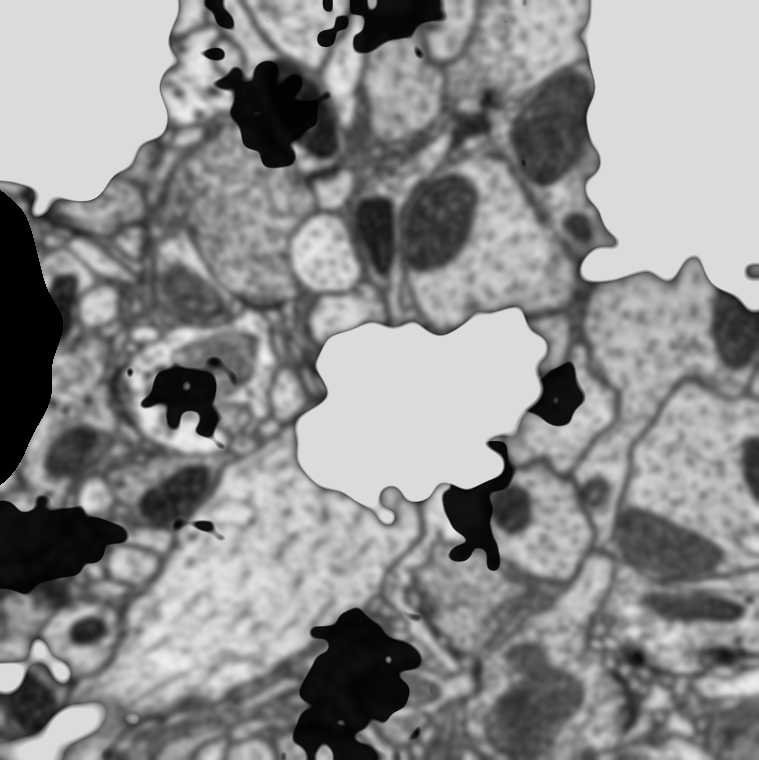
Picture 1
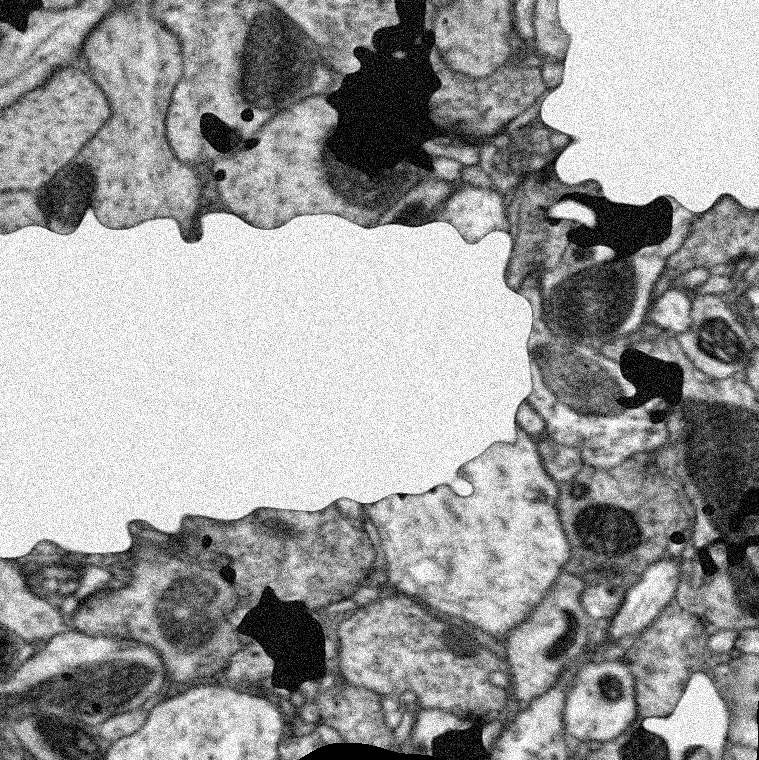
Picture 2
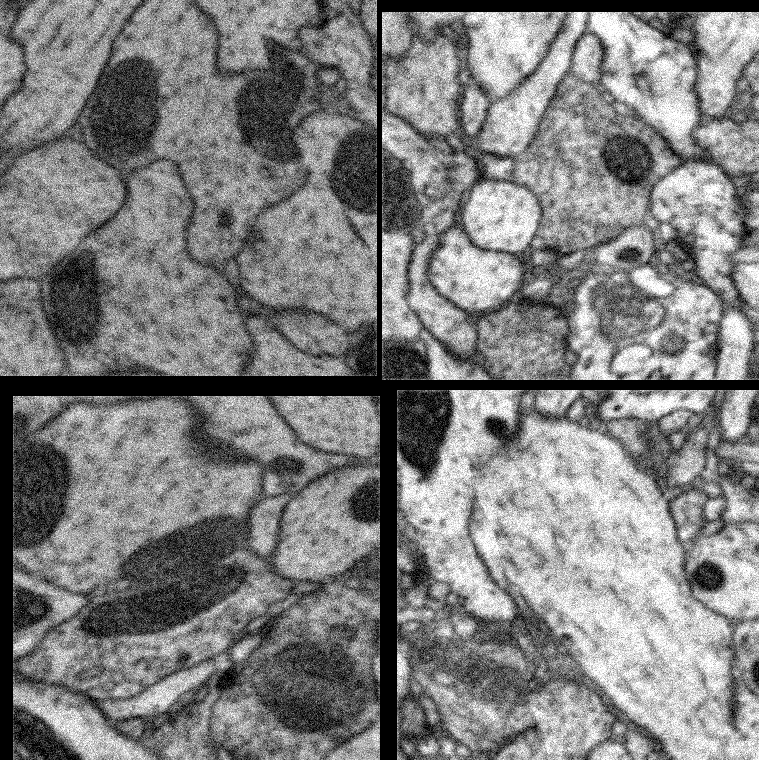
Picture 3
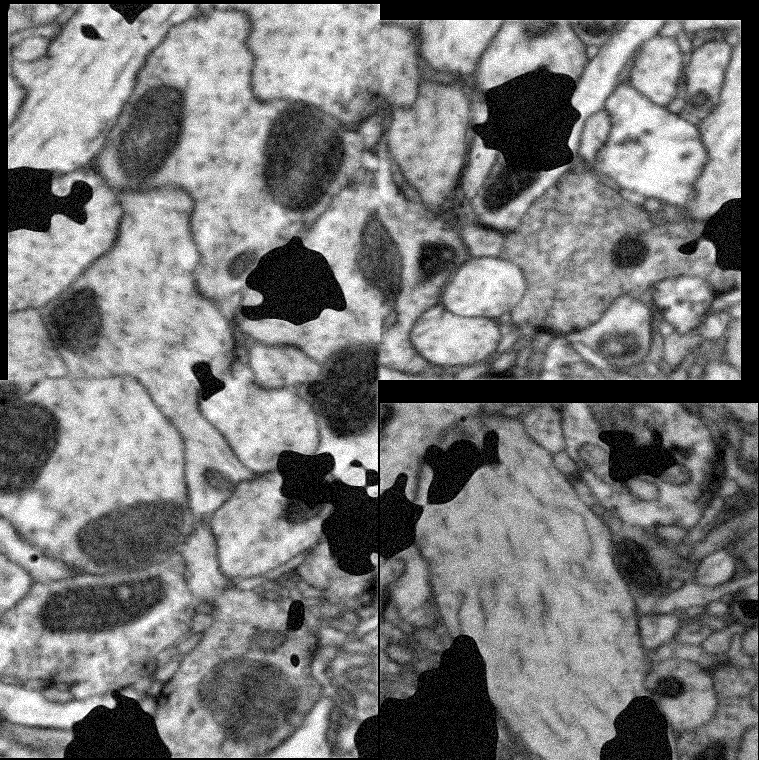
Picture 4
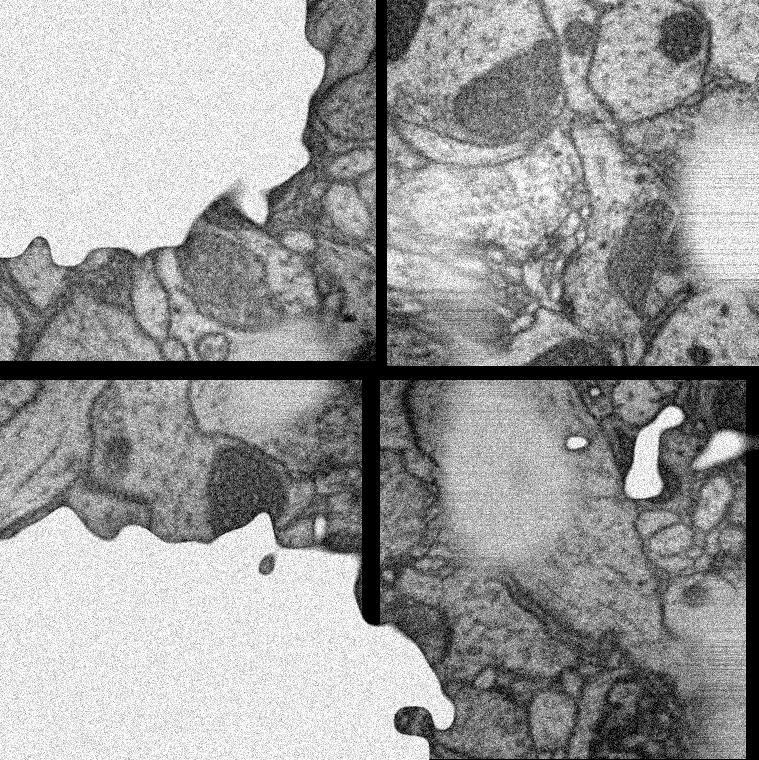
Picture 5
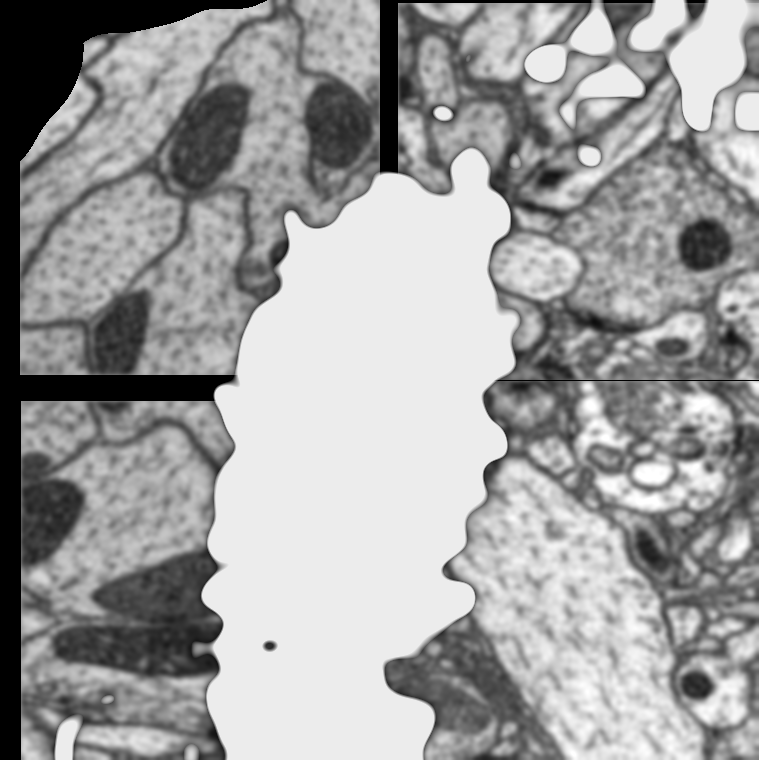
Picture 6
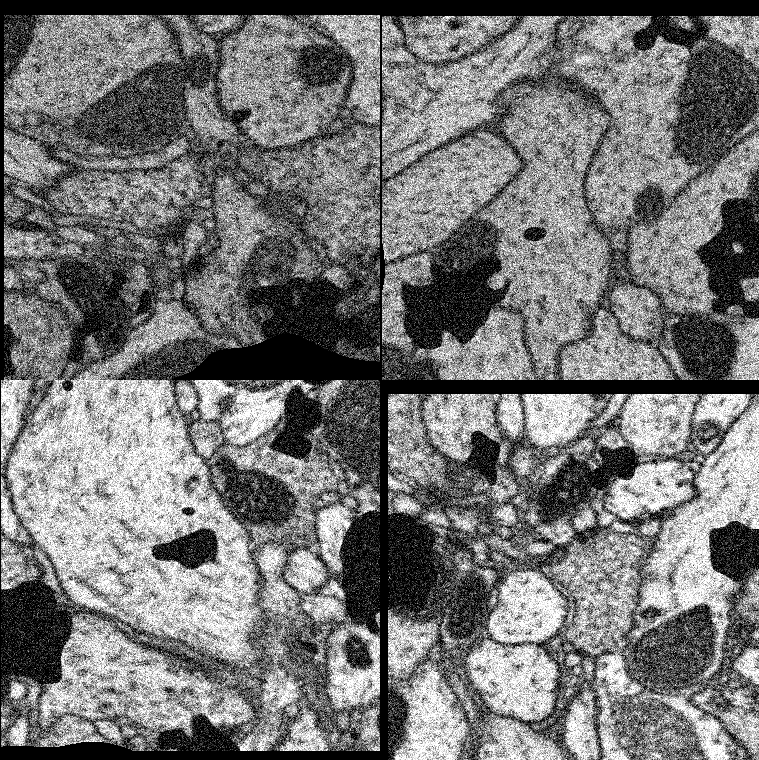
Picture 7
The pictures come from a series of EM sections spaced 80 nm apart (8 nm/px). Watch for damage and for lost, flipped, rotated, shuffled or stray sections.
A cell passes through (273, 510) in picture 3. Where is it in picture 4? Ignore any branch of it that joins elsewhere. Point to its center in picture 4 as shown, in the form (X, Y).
(234, 695)

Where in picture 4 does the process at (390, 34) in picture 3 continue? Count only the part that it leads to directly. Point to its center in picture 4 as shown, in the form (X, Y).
(393, 62)

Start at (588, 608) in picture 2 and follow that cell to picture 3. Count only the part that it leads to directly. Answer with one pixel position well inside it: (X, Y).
(686, 510)

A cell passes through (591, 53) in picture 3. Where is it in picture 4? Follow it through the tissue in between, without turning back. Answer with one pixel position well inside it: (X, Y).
(595, 131)

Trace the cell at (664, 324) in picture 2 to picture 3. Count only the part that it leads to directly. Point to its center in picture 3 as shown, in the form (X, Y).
(758, 284)

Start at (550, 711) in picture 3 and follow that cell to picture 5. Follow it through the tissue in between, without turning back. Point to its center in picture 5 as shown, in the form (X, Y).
(485, 725)

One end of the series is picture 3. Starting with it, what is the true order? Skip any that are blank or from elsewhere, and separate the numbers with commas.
3, 6, 4, 1, 5, 7, 2

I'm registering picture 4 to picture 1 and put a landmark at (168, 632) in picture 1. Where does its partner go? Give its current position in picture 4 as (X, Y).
(605, 694)

